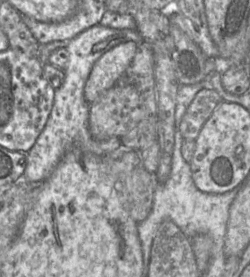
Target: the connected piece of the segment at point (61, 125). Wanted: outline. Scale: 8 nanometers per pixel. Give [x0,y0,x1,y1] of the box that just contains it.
[21,24,143,182]

